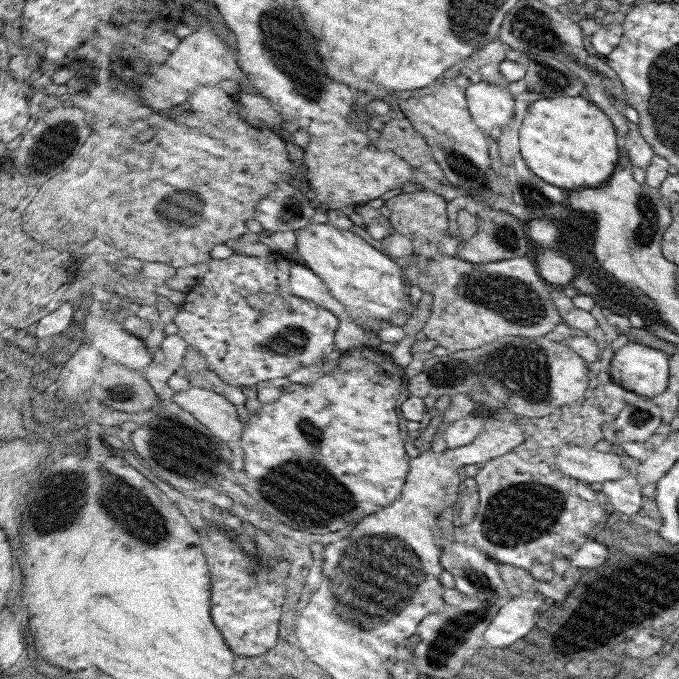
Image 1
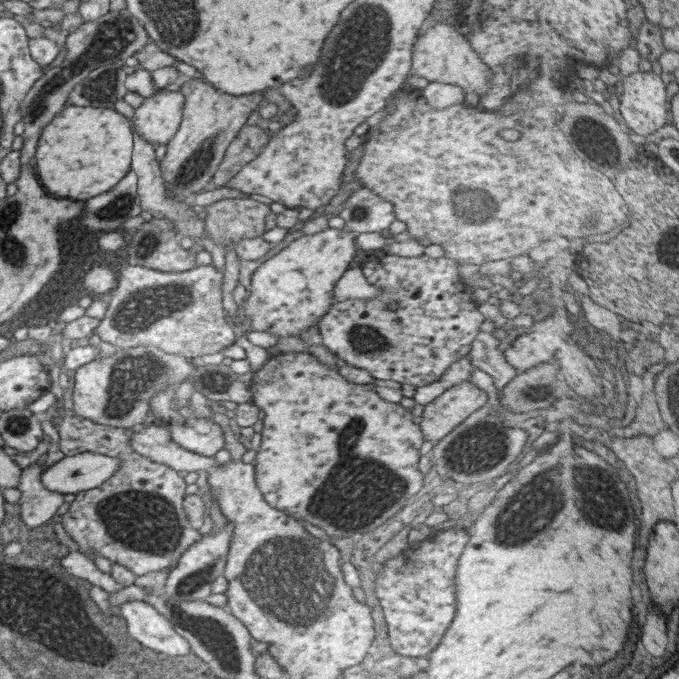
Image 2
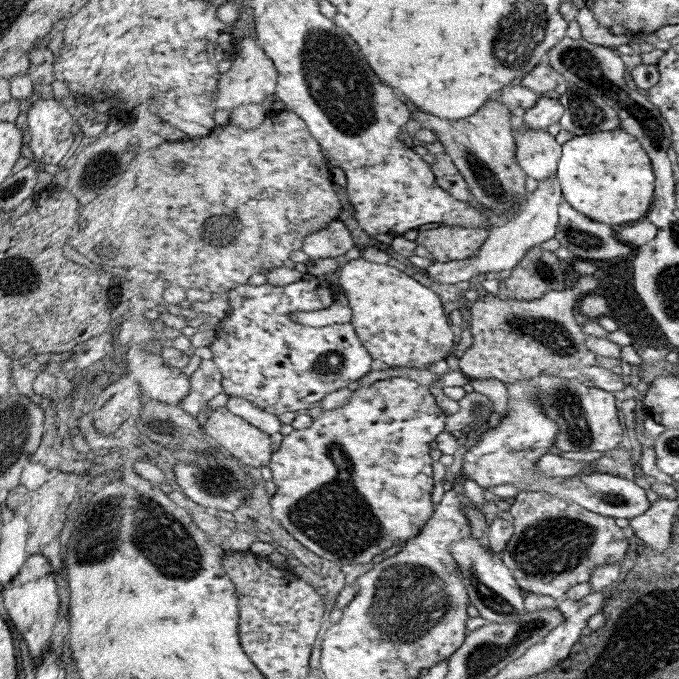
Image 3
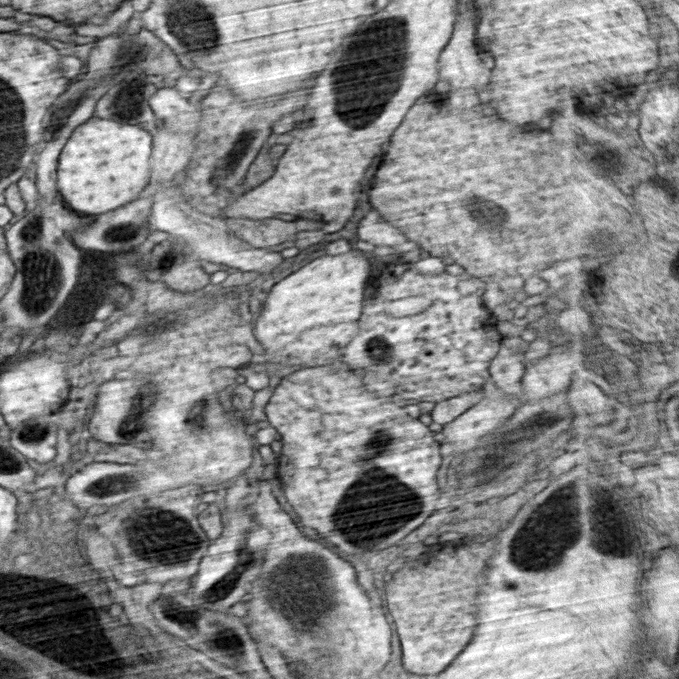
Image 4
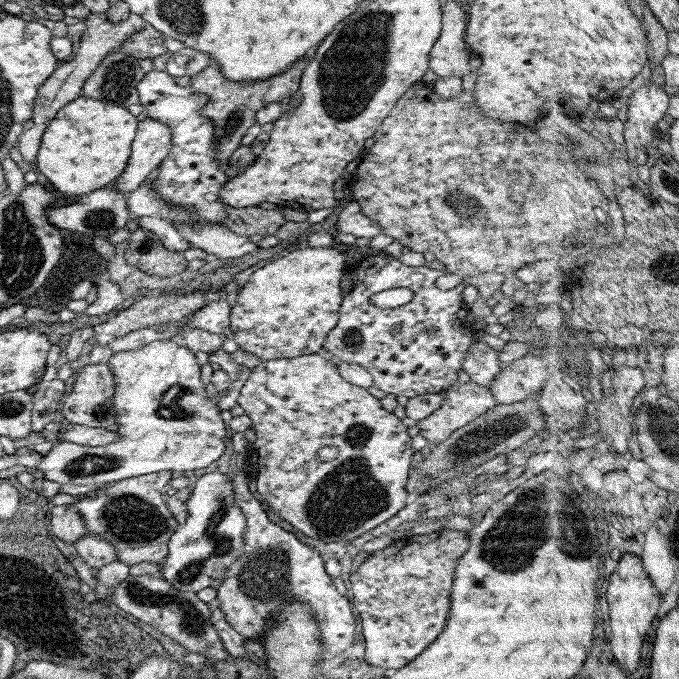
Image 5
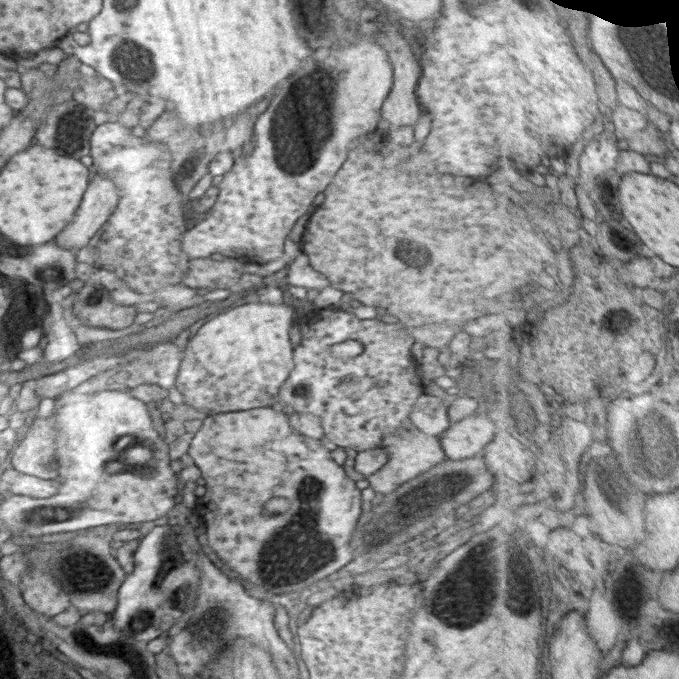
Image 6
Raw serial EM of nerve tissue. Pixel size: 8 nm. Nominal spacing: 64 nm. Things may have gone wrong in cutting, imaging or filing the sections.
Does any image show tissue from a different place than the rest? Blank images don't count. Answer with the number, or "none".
none

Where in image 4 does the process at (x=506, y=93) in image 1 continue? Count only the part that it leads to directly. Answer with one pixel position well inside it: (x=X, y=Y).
(x=171, y=153)

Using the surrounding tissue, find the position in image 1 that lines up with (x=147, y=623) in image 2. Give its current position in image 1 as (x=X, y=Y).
(x=518, y=614)

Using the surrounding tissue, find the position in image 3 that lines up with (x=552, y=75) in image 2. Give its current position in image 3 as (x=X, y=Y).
(x=138, y=106)

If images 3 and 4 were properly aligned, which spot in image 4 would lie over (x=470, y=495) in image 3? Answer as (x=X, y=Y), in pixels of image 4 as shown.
(x=241, y=485)

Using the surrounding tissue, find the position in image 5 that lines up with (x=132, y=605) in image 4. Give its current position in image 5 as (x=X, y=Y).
(x=97, y=587)

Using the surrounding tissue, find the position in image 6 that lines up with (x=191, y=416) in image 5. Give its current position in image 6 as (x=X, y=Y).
(x=140, y=468)

